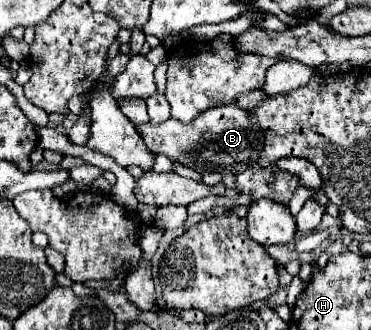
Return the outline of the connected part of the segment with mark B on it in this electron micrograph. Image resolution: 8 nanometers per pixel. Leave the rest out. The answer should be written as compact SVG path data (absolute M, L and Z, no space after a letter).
M220 106L220 108L210 108L202 112L190 126L170 118L162 126L152 126L152 124L142 124L138 126L138 132L142 134L142 140L146 142L148 150L154 154L164 154L172 160L178 160L196 172L220 172L222 176L226 174L236 174L238 170L246 170L246 166L256 164L258 152L262 150L262 128L258 128L250 112L238 106Z

